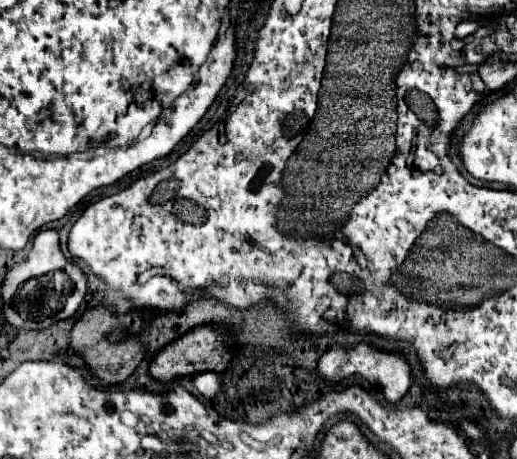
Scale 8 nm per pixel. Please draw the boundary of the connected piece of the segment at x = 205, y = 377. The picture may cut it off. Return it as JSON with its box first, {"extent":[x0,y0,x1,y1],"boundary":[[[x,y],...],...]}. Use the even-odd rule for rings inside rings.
{"extent":[193,372,223,400],"boundary":[[[203,372],[203,374],[197,374],[193,378],[193,386],[207,398],[207,400],[213,400],[221,388],[223,388],[223,380],[219,374],[213,374],[213,372]]]}

